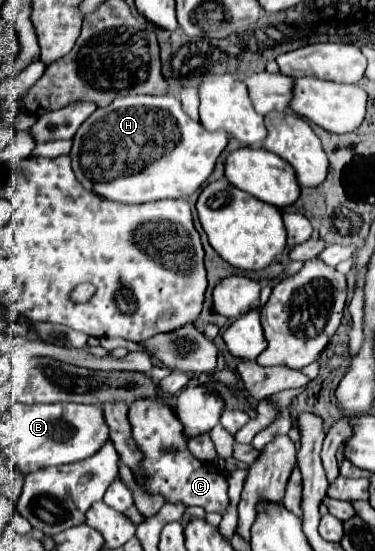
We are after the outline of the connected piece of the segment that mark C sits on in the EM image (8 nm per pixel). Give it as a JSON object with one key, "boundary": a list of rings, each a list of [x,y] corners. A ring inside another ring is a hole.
{"boundary":[[[140,399],[138,403],[130,403],[128,421],[132,427],[132,439],[136,447],[142,451],[140,461],[140,479],[136,479],[138,487],[148,493],[160,493],[166,503],[182,503],[186,507],[204,507],[206,513],[220,513],[224,515],[230,499],[228,499],[228,481],[226,477],[214,469],[214,463],[196,459],[188,449],[188,435],[184,433],[182,423],[172,415],[168,407],[154,403],[152,399]],[[168,447],[174,447],[174,453],[166,453]]]}

